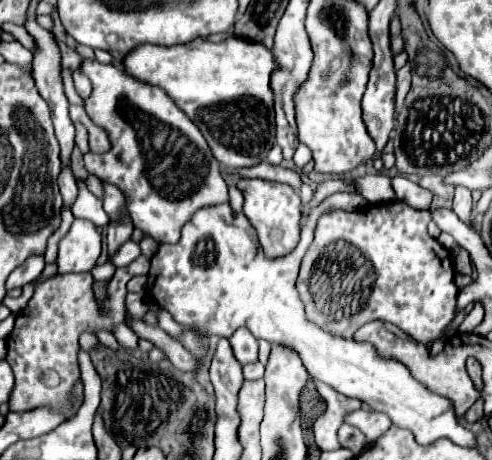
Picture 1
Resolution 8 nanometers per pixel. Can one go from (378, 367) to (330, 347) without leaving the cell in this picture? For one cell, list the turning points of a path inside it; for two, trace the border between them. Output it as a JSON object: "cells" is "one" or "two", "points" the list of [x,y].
{"cells":"one","points":[[354,358]]}

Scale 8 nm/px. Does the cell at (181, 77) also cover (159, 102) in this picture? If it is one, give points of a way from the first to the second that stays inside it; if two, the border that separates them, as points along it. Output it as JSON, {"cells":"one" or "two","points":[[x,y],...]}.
{"cells":"two","points":[[122,66],[134,78],[165,90],[166,94],[174,100],[176,106],[182,112],[185,112],[185,115],[200,129],[216,159]]}

